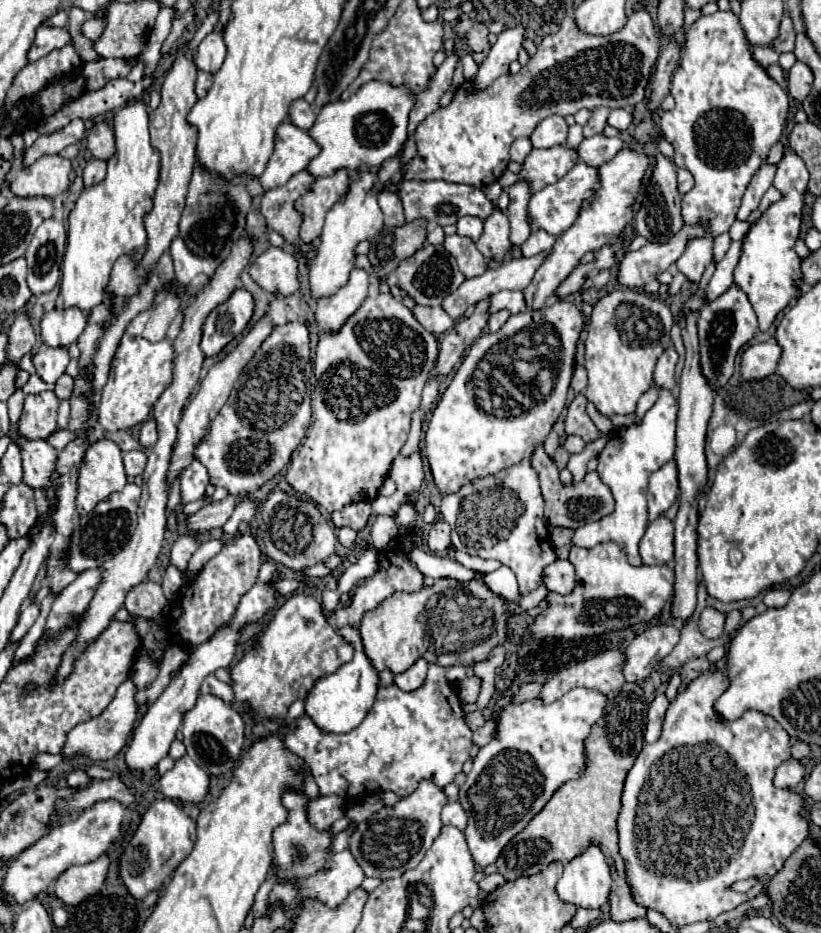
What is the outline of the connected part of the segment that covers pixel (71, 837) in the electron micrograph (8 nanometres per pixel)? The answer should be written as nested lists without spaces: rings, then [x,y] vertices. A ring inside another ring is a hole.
[[[101,800],[77,814],[75,818],[71,818],[69,822],[55,826],[9,864],[1,886],[3,896],[11,896],[15,904],[23,906],[25,902],[29,902],[29,898],[37,898],[37,894],[43,894],[47,886],[57,880],[57,874],[61,874],[61,870],[67,870],[73,864],[93,862],[93,858],[103,856],[109,844],[121,834],[123,816],[125,808],[121,802]]]

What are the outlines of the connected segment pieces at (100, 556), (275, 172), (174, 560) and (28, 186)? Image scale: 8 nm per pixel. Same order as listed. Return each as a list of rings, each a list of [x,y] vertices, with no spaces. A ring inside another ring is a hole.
[[[127,484],[123,490],[109,494],[105,502],[99,502],[93,512],[79,518],[75,524],[75,530],[71,534],[69,546],[61,552],[61,558],[65,560],[67,568],[73,572],[83,572],[93,566],[101,566],[103,562],[111,560],[133,536],[133,530],[137,528],[137,502],[141,498],[141,488],[135,484]]]
[[[281,122],[275,132],[275,150],[265,172],[257,178],[263,190],[283,186],[293,174],[301,172],[311,158],[319,154],[319,146],[309,134],[291,122]]]
[[[181,534],[177,538],[177,542],[173,544],[173,548],[171,548],[171,564],[177,570],[185,572],[187,562],[189,562],[191,554],[197,550],[197,546],[199,546],[199,538],[185,538],[185,534]]]
[[[13,134],[11,138],[13,164],[5,176],[11,192],[19,198],[33,198],[33,196],[53,198],[65,194],[73,178],[71,162],[61,156],[41,156],[31,166],[23,166],[21,160],[23,160],[25,146],[19,140],[23,140],[23,136]]]

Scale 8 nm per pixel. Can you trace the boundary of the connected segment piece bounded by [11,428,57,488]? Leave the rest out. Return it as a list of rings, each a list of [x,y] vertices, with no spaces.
[[[17,428],[11,432],[11,442],[19,446],[23,456],[23,482],[31,488],[45,488],[49,486],[49,474],[55,468],[57,452],[45,440],[37,438],[23,438],[19,436]]]

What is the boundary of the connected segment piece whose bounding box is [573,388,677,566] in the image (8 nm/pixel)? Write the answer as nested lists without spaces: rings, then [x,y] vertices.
[[[661,388],[657,402],[647,410],[647,414],[641,418],[639,424],[631,424],[629,428],[619,430],[607,446],[599,454],[597,474],[603,484],[607,484],[615,498],[615,510],[613,514],[601,518],[599,522],[589,522],[575,530],[573,544],[581,548],[593,548],[601,542],[617,542],[619,546],[625,546],[625,552],[629,552],[629,562],[633,566],[641,564],[641,558],[637,554],[637,542],[641,540],[641,534],[647,526],[647,480],[649,474],[657,468],[661,468],[669,458],[673,458],[675,452],[675,422],[677,422],[677,398],[671,390]]]

